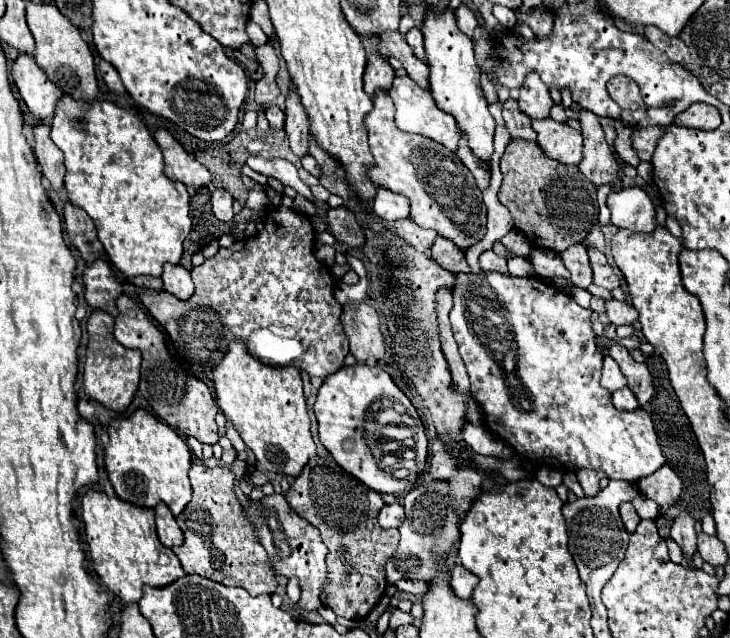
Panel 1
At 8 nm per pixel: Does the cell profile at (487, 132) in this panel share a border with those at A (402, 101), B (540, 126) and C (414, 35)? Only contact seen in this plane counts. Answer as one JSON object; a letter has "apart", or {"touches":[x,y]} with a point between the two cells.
{"A":{"touches":[445,111]},"B":"apart","C":{"touches":[423,44]}}

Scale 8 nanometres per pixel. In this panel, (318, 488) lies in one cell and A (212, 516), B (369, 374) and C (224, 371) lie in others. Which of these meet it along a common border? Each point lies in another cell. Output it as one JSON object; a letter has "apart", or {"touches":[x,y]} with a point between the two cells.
{"A":"apart","B":{"touches":[354,475]},"C":{"touches":[303,467]}}

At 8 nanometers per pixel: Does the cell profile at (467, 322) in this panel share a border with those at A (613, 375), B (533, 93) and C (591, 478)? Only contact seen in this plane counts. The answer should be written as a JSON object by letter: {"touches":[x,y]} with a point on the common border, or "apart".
{"A":{"touches":[600,378]},"B":"apart","C":{"touches":[593,469]}}

